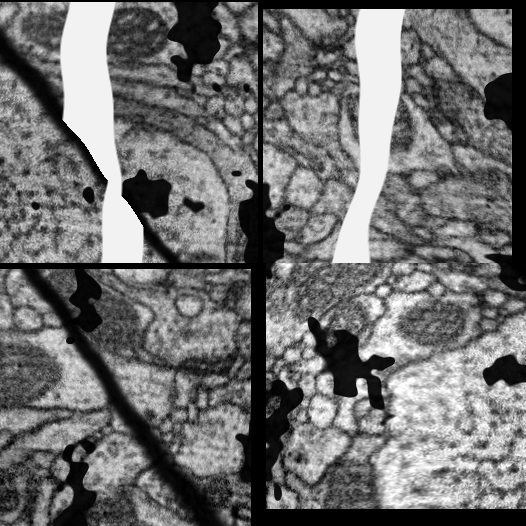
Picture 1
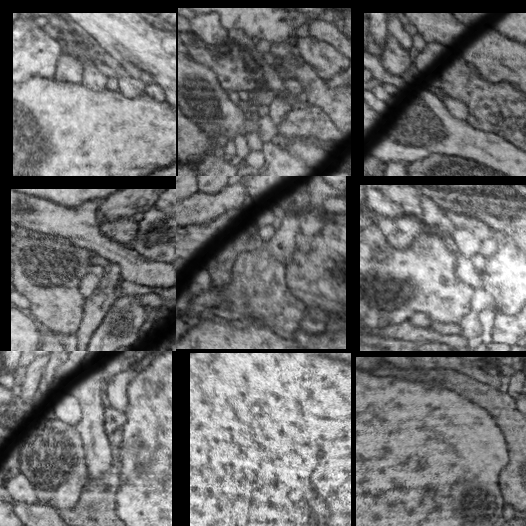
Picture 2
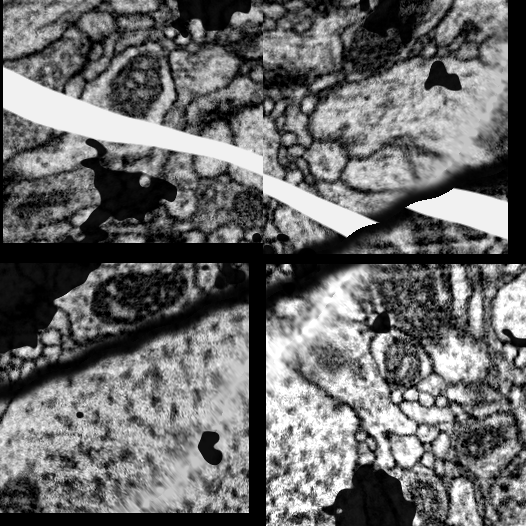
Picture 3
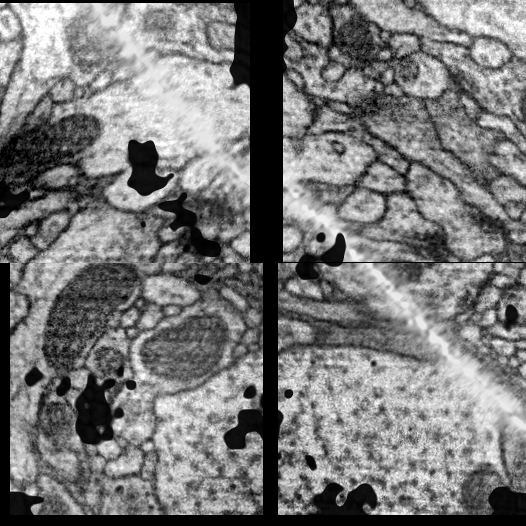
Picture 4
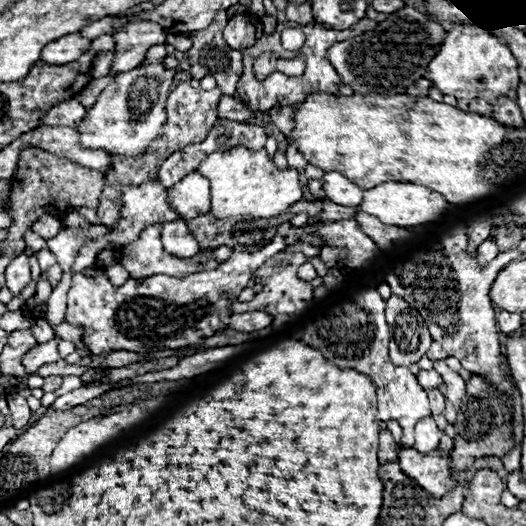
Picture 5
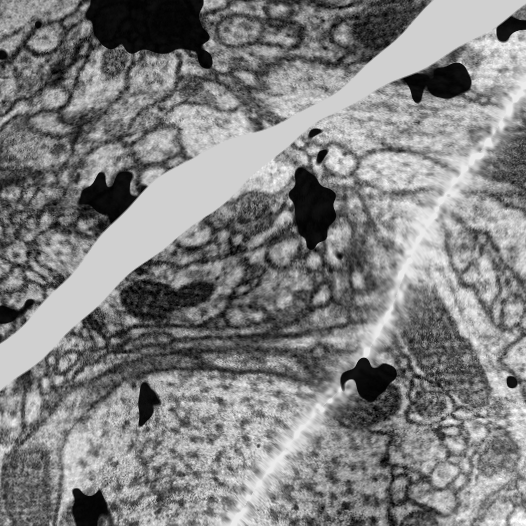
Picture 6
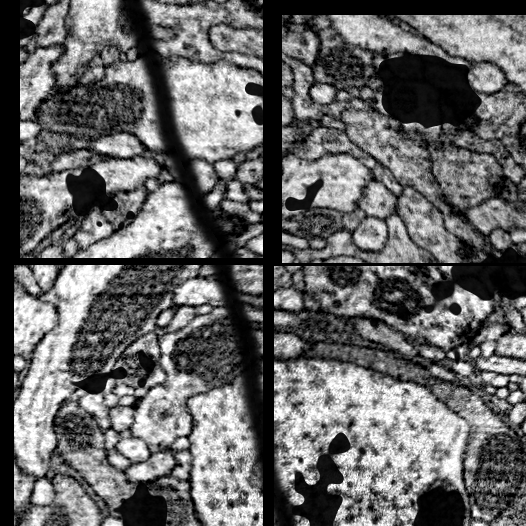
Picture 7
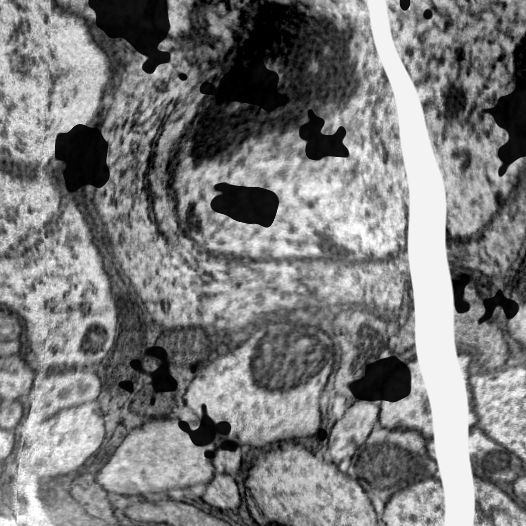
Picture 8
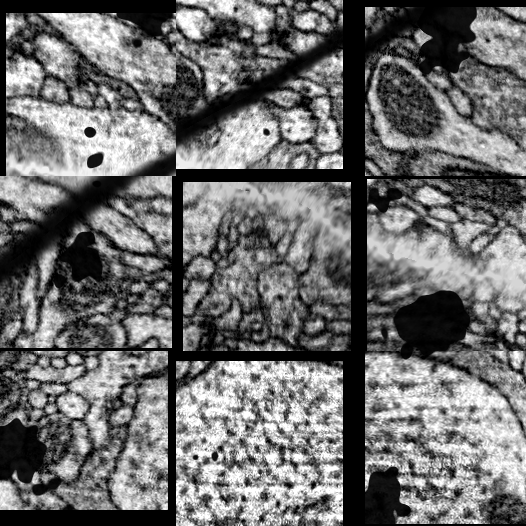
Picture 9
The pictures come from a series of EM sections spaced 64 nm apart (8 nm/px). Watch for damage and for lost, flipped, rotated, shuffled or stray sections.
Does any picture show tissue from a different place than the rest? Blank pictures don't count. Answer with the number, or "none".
8

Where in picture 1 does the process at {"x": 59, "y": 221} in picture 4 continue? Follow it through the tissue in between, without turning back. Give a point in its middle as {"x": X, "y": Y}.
{"x": 61, "y": 470}

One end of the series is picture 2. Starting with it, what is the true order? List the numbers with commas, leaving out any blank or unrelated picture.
2, 9, 3, 1, 5, 6, 7, 4

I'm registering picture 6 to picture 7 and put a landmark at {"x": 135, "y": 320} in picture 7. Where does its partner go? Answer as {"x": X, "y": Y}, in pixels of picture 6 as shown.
{"x": 430, "y": 363}

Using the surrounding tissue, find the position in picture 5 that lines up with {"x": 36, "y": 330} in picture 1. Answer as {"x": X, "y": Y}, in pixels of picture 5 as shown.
{"x": 500, "y": 118}

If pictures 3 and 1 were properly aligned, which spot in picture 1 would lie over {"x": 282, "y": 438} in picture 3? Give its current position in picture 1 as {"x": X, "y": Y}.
{"x": 497, "y": 395}

